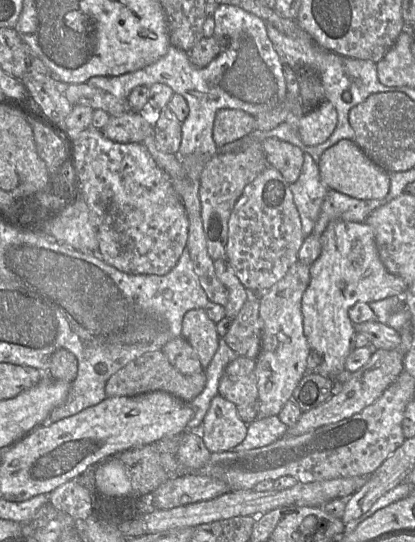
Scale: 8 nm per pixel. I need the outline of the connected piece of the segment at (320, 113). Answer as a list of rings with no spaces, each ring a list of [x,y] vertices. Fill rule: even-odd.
[[[328,100],[302,116],[297,124],[301,141],[308,146],[324,143],[337,126],[337,111]]]

